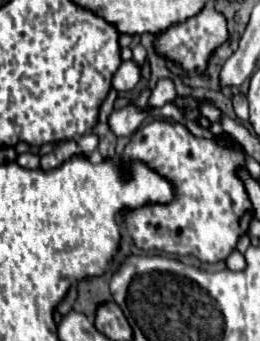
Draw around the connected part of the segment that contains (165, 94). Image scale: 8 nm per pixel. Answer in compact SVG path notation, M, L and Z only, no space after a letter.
M169 78L167 80L159 80L157 86L151 90L151 96L149 96L149 102L147 102L147 110L161 108L163 104L173 102L175 98L177 98L177 94L175 94L175 88L173 88L173 82Z

